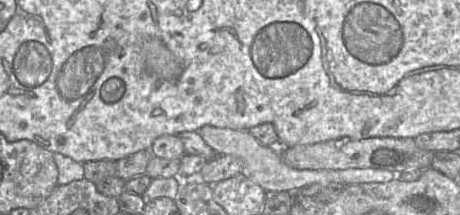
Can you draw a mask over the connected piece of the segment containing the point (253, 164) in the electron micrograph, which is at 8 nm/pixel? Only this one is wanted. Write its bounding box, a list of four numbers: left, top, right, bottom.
[197,125,397,192]

